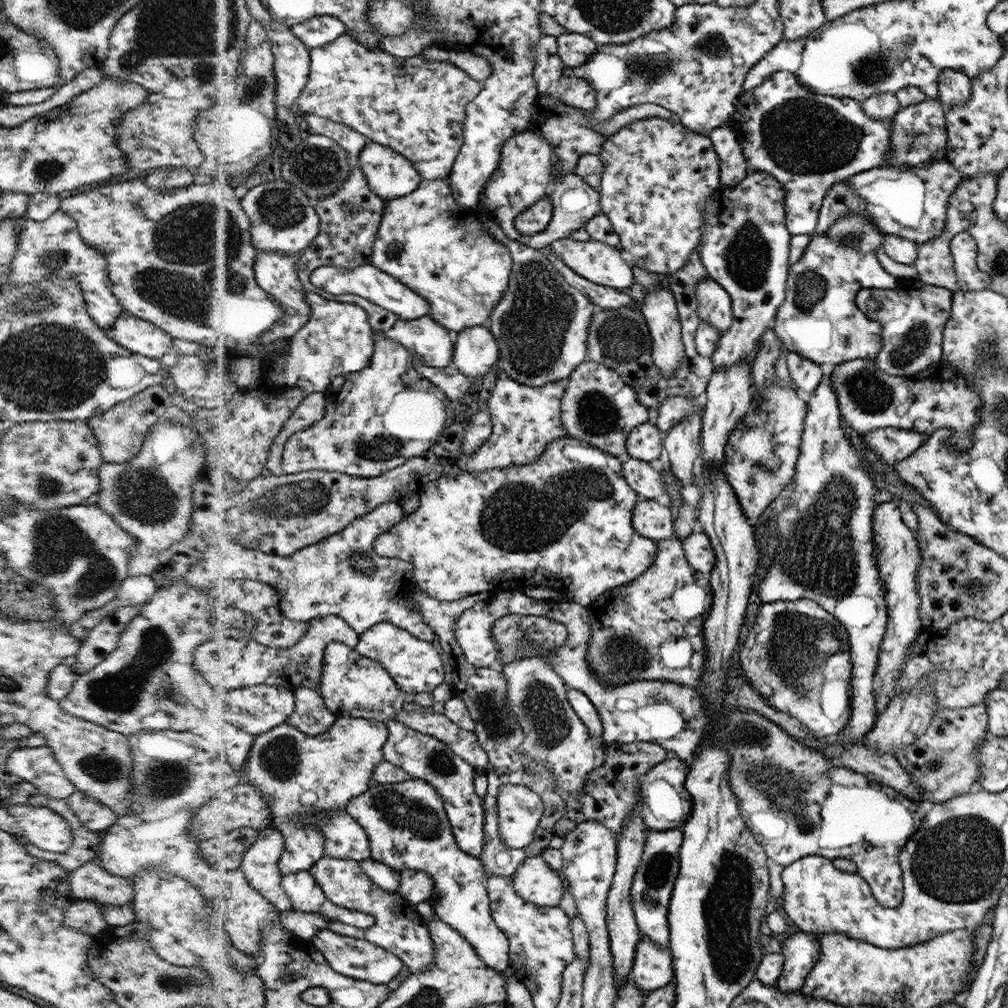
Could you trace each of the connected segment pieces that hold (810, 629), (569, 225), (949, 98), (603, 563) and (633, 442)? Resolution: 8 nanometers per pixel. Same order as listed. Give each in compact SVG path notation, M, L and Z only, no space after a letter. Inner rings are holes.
M815 600L763 603L738 660L752 687L776 709L796 717L814 737L834 739L852 716L854 668L848 638L839 619Z
M528 130L511 136L504 143L500 167L483 188L476 207L483 210L486 207L491 208L494 221L502 227L506 236L538 250L550 247L556 240L568 238L579 228L584 228L590 218L603 212L599 191L575 172L560 176L559 157L556 156L551 142L542 134ZM548 197L554 205L554 211L547 230L530 235L521 233L516 228L515 220L532 204Z
M944 67L939 74L939 98L946 108L952 105L963 104L972 91L972 81L962 71Z
M564 436L562 440L556 440L544 451L544 454L536 458L536 462L512 467L500 467L490 471L470 473L460 467L457 462L452 462L442 479L428 483L428 487L422 494L422 506L390 530L379 536L376 541L376 552L388 558L399 558L416 564L416 581L418 587L428 592L430 596L438 600L456 602L467 596L480 592L492 592L497 595L500 591L529 590L532 588L549 588L555 591L570 592L572 601L588 607L595 599L611 588L622 587L632 580L638 579L655 562L659 545L654 539L640 535L634 527L634 510L638 502L638 493L627 483L623 475L623 460L596 448L582 440Z
M653 421L646 422L635 428L628 436L627 452L632 458L649 463L662 454L662 434Z

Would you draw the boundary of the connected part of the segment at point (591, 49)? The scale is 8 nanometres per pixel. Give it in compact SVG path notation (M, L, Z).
M564 33L558 36L559 56L569 68L578 68L587 63L591 55L598 50L595 41L586 35Z

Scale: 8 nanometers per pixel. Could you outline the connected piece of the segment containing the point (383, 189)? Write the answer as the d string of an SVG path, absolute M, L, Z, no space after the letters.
M371 141L360 157L372 189L387 200L411 195L425 182L420 169L395 148Z

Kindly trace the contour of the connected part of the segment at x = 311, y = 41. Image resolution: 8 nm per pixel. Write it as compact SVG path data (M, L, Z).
M332 15L317 16L302 24L292 27L292 30L313 49L327 46L348 33L351 28L340 17Z

